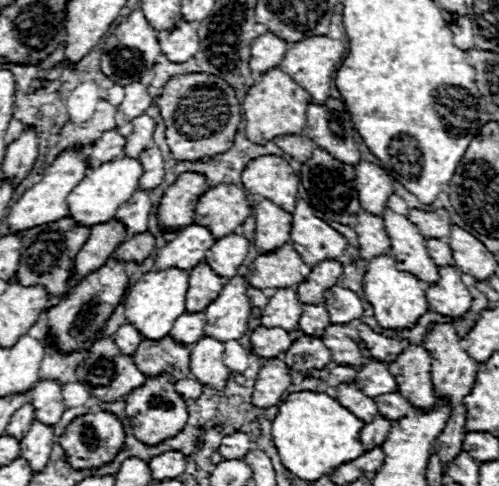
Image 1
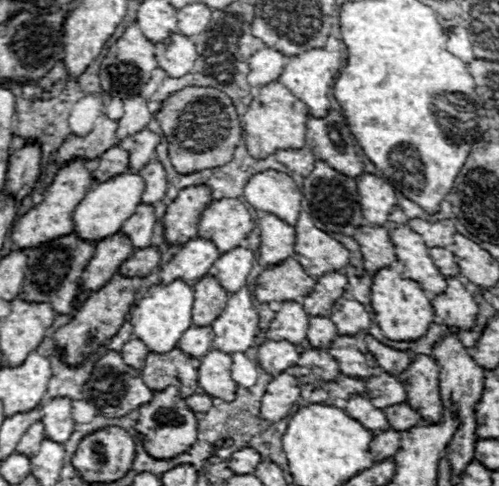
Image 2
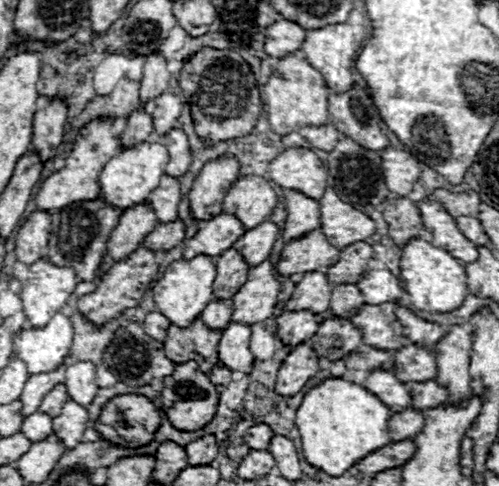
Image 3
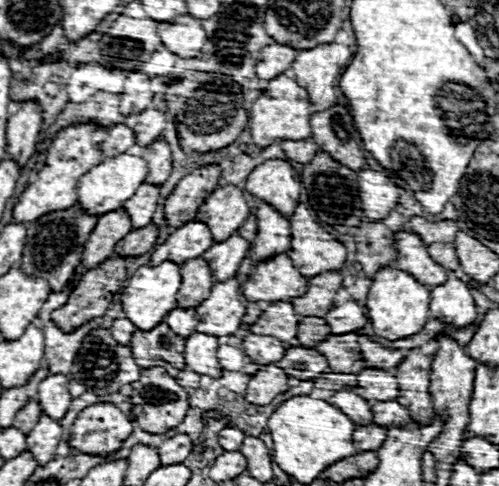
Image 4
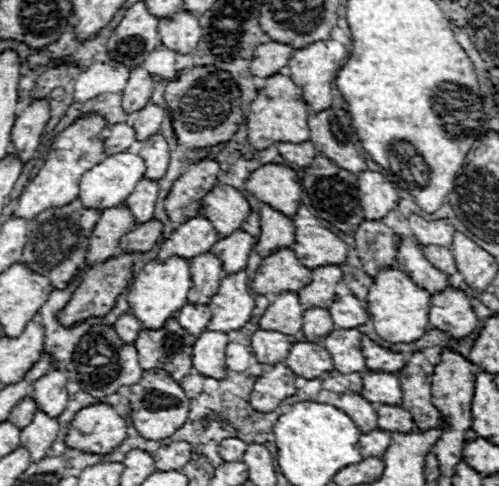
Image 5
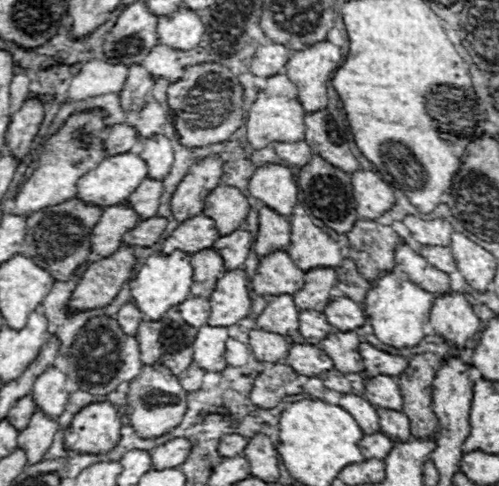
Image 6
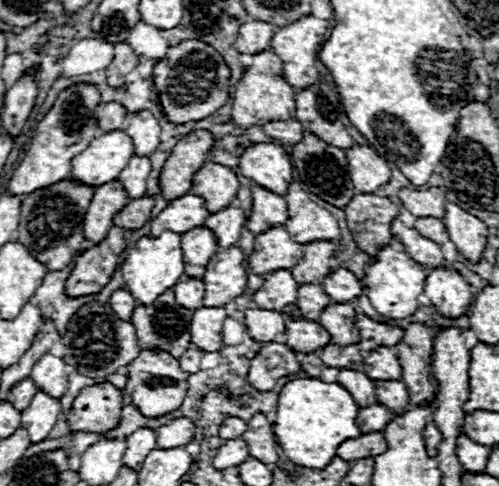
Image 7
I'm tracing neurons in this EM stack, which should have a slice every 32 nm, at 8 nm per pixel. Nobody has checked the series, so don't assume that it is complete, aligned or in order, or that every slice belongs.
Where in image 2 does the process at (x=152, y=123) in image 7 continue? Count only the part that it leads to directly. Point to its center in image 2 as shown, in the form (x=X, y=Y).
(x=154, y=175)

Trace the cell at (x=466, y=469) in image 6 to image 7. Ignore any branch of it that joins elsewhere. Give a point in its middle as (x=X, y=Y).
(x=489, y=428)

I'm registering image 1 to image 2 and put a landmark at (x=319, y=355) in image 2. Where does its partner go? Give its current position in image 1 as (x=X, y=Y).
(x=312, y=344)

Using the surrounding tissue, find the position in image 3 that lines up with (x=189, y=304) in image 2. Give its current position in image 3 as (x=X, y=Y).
(x=210, y=280)

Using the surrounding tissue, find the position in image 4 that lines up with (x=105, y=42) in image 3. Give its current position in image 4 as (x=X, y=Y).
(x=78, y=54)

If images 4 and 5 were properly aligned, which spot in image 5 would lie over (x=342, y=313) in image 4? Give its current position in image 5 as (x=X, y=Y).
(x=344, y=305)

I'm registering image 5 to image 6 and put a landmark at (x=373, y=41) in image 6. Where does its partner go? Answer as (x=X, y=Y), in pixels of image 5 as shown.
(x=378, y=39)

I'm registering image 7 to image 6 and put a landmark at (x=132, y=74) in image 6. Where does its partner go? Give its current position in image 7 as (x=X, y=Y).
(x=118, y=54)

